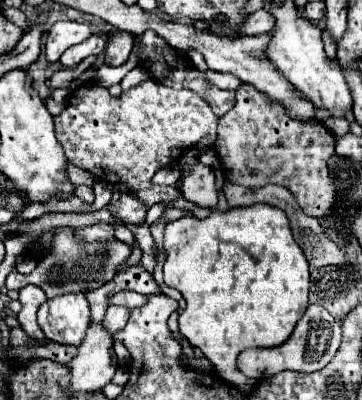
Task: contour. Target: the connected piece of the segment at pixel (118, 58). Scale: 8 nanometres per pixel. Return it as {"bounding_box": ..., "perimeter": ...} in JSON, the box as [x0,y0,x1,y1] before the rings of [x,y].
{"bounding_box":[105,32,135,66],"perimeter":[[[109,32],[109,42],[105,48],[105,64],[121,66],[127,62],[133,50],[135,36],[129,32]]]}

